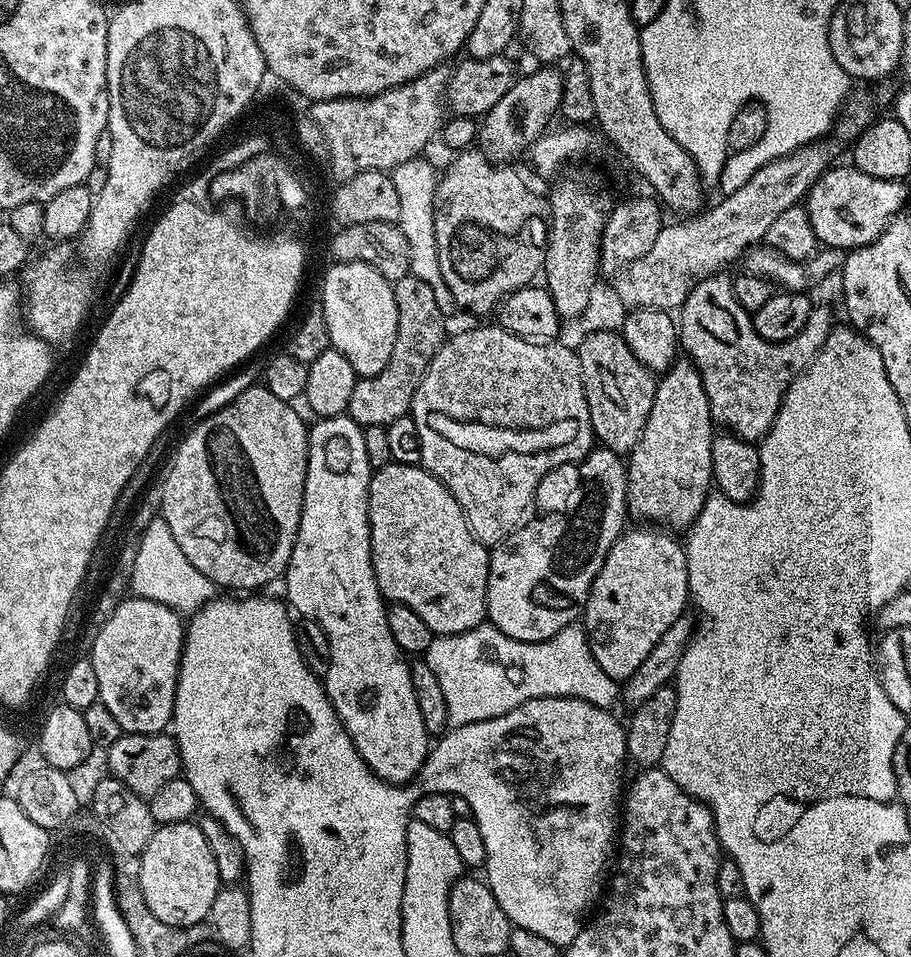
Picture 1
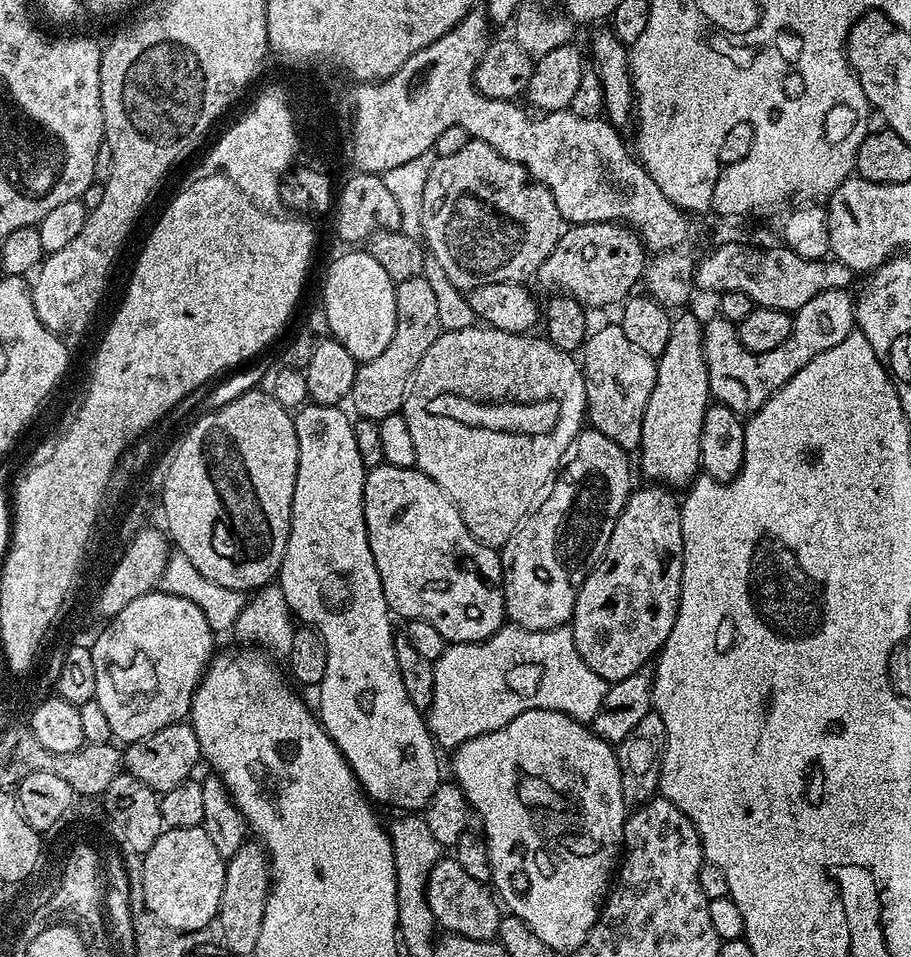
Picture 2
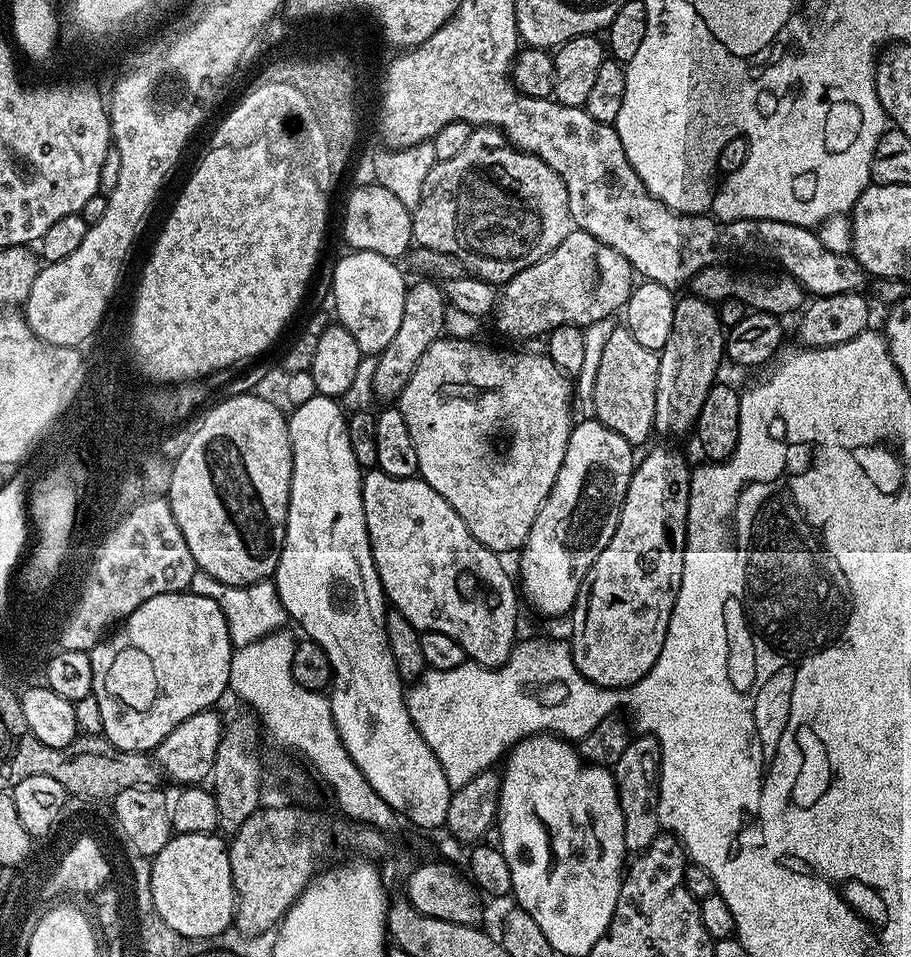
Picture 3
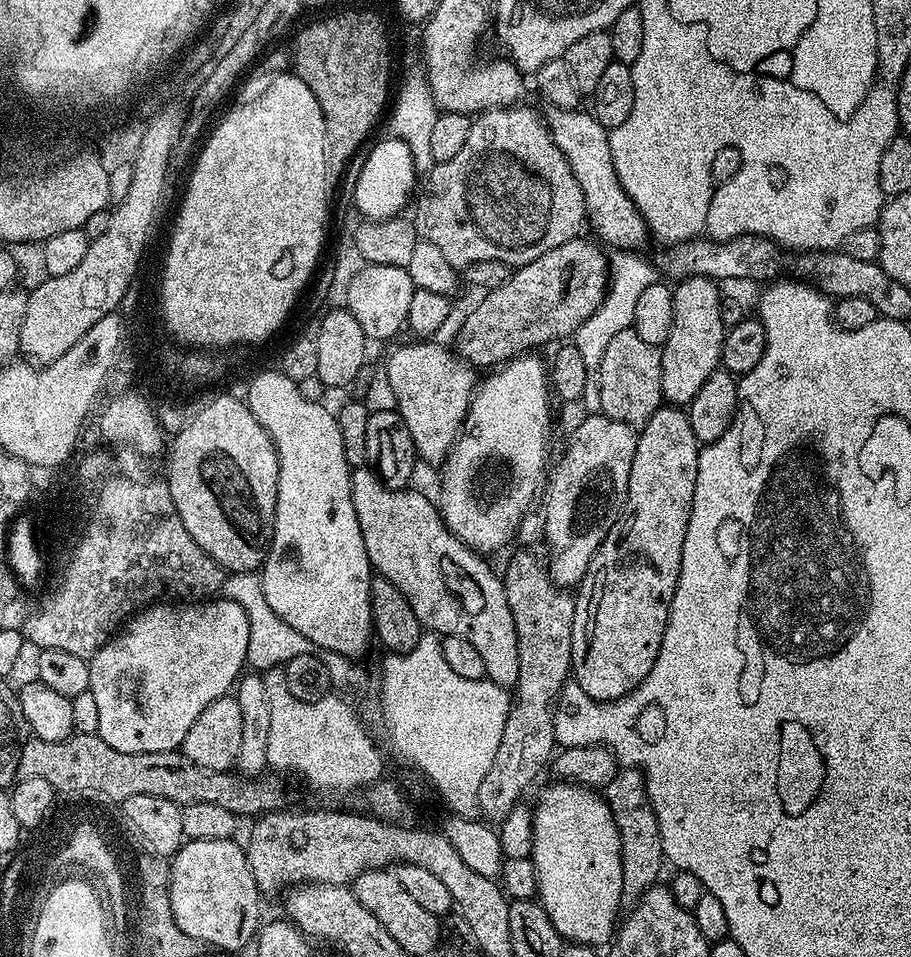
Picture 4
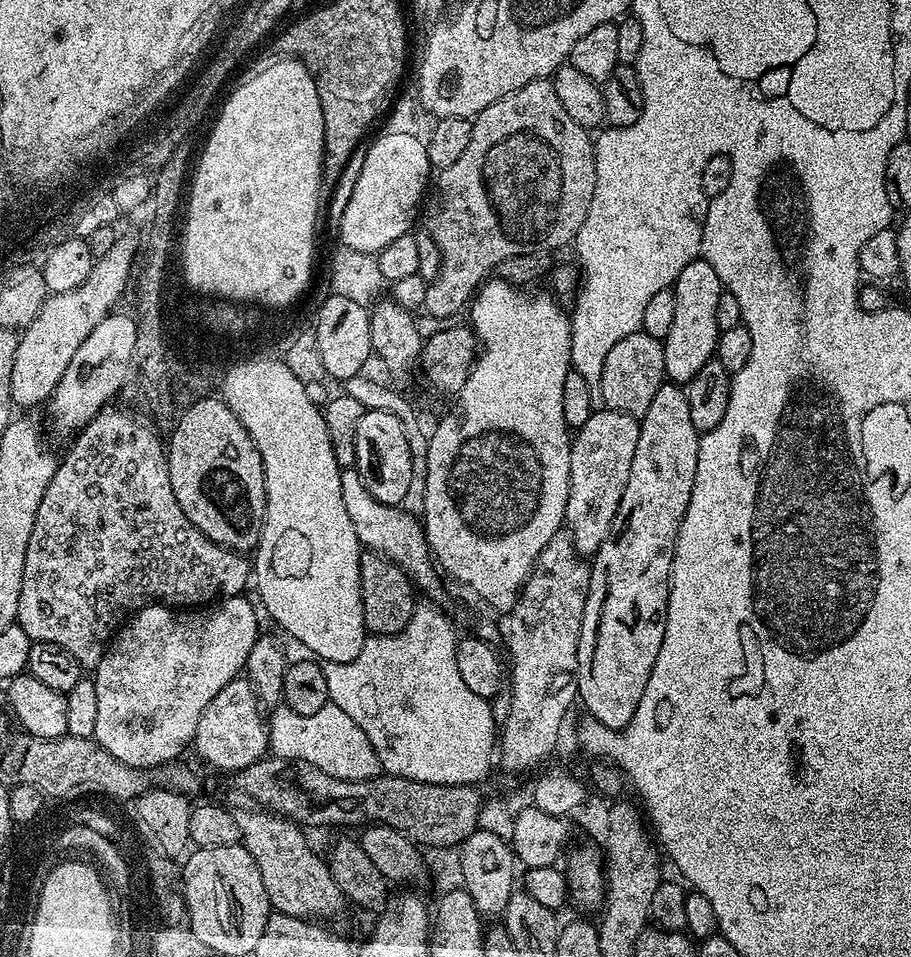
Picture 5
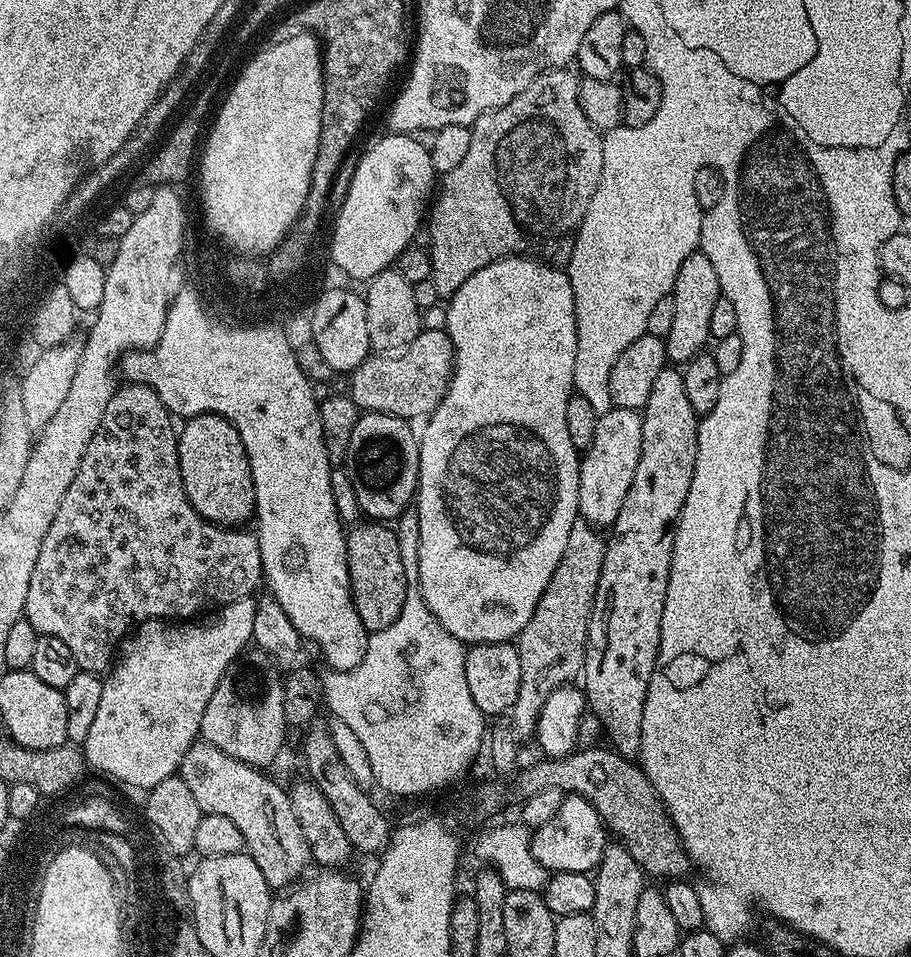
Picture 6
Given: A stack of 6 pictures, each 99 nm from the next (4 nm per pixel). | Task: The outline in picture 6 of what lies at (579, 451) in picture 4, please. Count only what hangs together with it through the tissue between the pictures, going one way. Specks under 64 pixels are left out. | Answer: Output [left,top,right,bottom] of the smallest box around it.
[578,407,642,530]

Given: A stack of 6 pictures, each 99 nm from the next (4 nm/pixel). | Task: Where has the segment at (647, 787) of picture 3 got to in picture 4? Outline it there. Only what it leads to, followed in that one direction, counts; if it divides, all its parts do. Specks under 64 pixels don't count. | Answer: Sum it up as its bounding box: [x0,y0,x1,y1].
[604,767,664,900]

